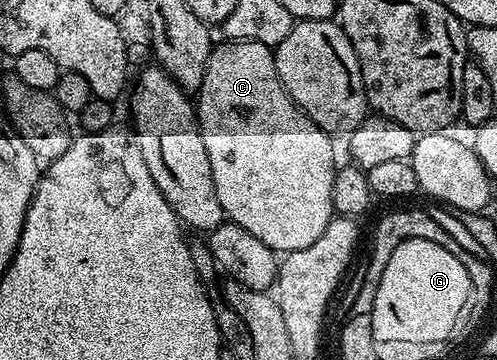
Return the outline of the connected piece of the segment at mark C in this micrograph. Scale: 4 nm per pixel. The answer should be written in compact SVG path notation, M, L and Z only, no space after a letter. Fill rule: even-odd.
M228 40L223 43L217 43L213 47L206 66L206 74L198 89L200 101L197 99L194 104L202 142L206 146L206 154L210 158L210 170L214 174L214 190L218 190L218 202L222 202L222 210L231 223L242 226L242 230L250 230L250 234L254 234L254 238L266 242L266 246L273 248L277 254L306 250L306 246L313 244L322 235L322 230L326 230L326 226L331 222L334 215L332 210L332 183L338 171L338 163L336 164L336 156L332 153L333 137L318 128L316 123L309 116L304 115L297 108L295 102L288 97L288 91L282 86L276 73L276 57L269 45L262 42L250 42L249 40Z

